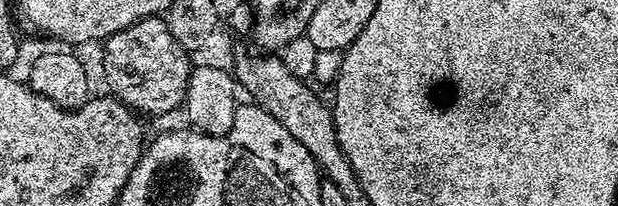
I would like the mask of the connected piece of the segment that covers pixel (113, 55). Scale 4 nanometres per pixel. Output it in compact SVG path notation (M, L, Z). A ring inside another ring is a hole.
M154 16L139 20L104 39L104 46L105 51L101 54L101 70L105 73L106 84L109 85L108 93L118 102L122 102L130 110L141 116L146 116L145 114L169 114L176 106L178 109L184 103L191 73L191 61L189 62L191 54L190 51L183 49L179 40L175 40L175 36L171 36L164 17Z

